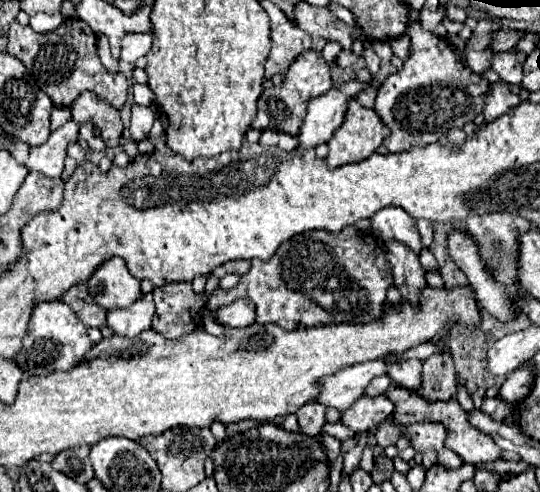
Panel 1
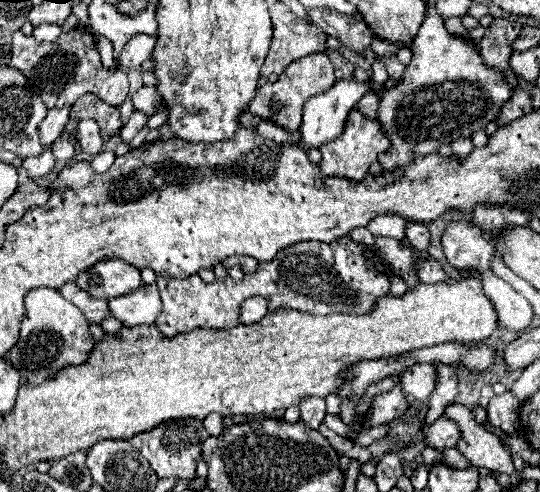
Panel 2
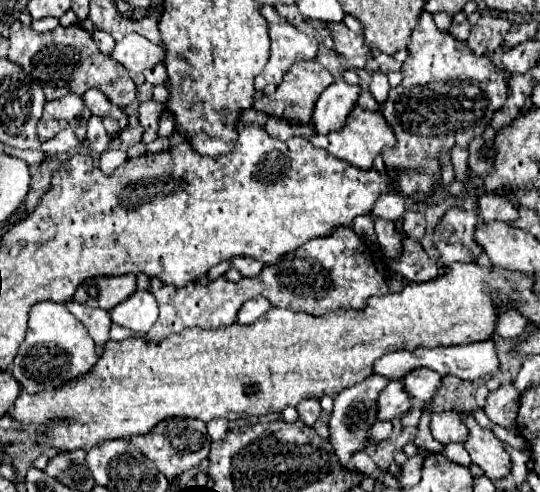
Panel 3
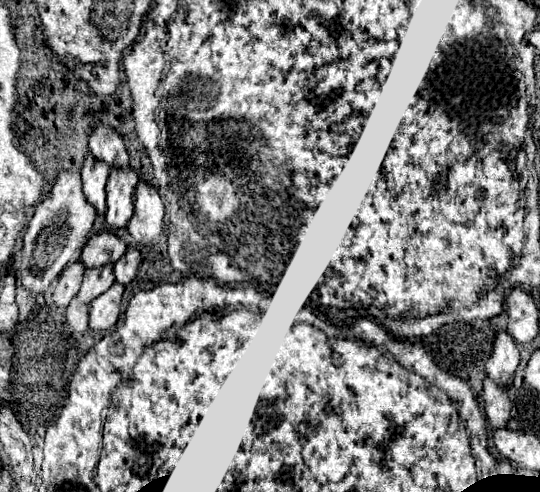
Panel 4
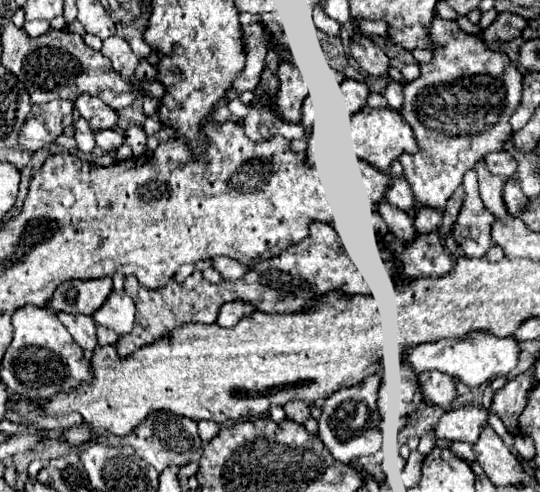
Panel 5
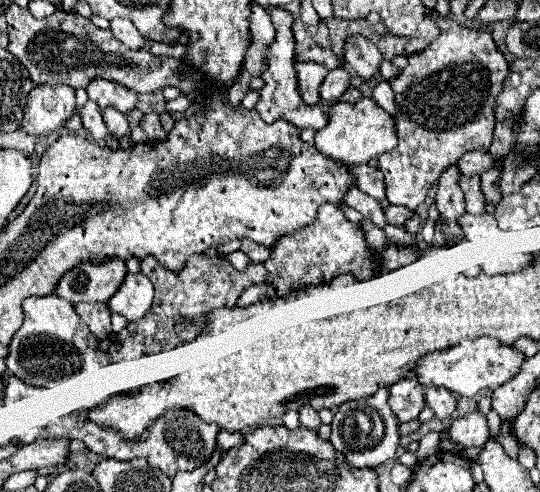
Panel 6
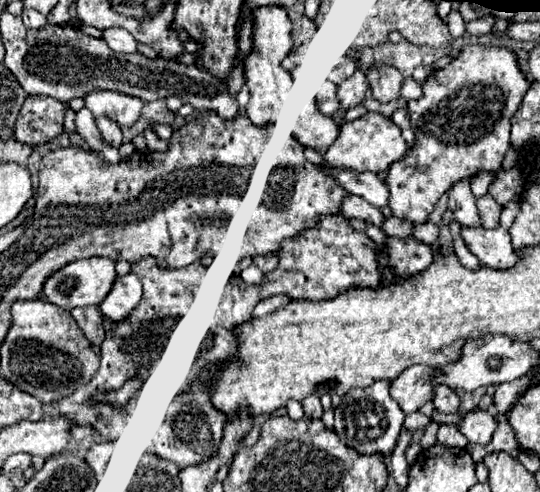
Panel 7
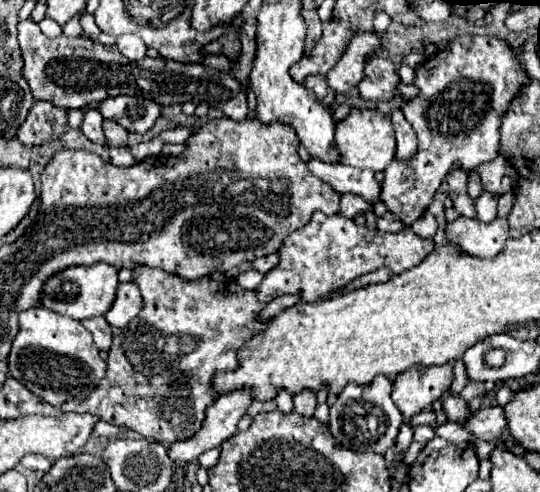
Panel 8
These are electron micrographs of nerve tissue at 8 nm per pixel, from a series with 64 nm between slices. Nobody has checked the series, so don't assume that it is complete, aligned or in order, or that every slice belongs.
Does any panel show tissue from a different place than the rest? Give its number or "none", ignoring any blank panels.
4

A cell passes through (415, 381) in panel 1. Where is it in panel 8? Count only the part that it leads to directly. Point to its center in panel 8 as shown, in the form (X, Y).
(455, 408)

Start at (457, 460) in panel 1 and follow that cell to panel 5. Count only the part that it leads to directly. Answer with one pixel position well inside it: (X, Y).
(466, 451)

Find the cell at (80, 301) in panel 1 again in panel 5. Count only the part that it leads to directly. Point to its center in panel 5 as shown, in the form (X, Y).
(83, 330)

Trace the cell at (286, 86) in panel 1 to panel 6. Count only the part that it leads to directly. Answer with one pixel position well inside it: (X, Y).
(310, 75)

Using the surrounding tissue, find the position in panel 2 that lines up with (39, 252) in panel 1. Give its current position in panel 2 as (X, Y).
(30, 246)

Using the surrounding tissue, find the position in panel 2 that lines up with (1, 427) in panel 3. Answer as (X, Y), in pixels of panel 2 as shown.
(1, 432)

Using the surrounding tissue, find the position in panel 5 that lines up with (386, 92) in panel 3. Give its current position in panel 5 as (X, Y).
(399, 90)

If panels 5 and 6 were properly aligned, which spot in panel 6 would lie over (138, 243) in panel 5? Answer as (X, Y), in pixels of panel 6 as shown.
(156, 227)

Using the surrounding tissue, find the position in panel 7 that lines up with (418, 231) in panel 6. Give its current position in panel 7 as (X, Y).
(429, 244)

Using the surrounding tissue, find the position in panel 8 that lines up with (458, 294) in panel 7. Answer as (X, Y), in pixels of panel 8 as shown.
(452, 287)

